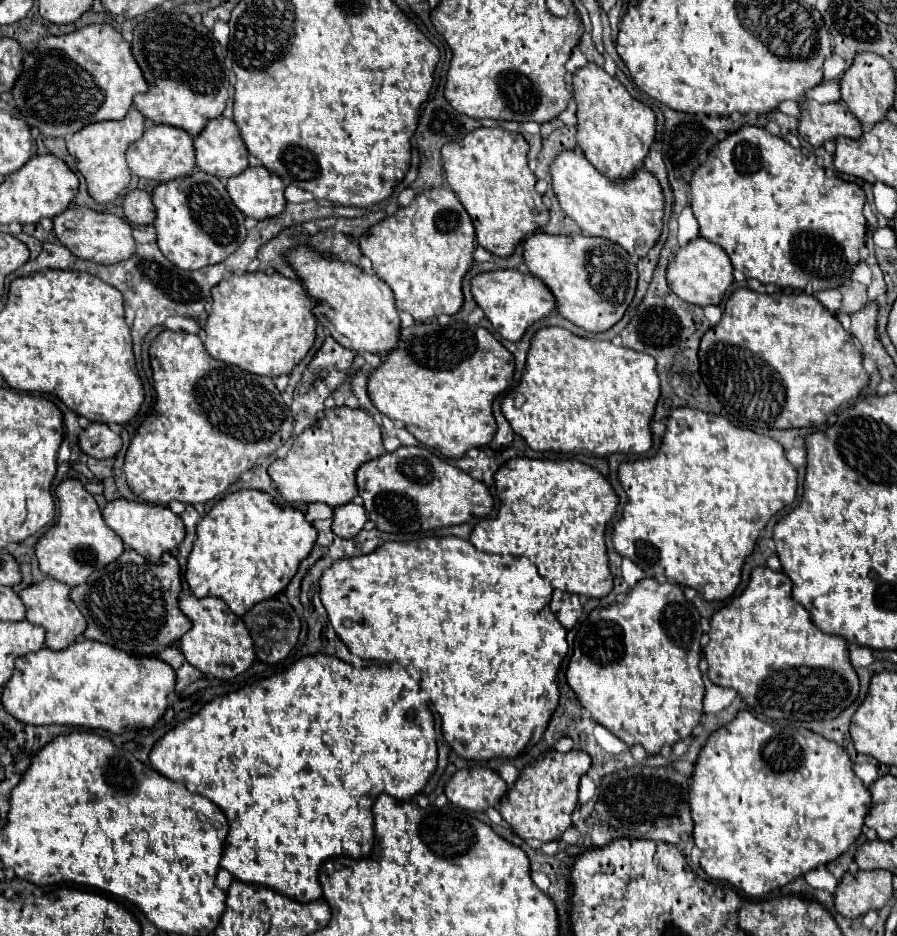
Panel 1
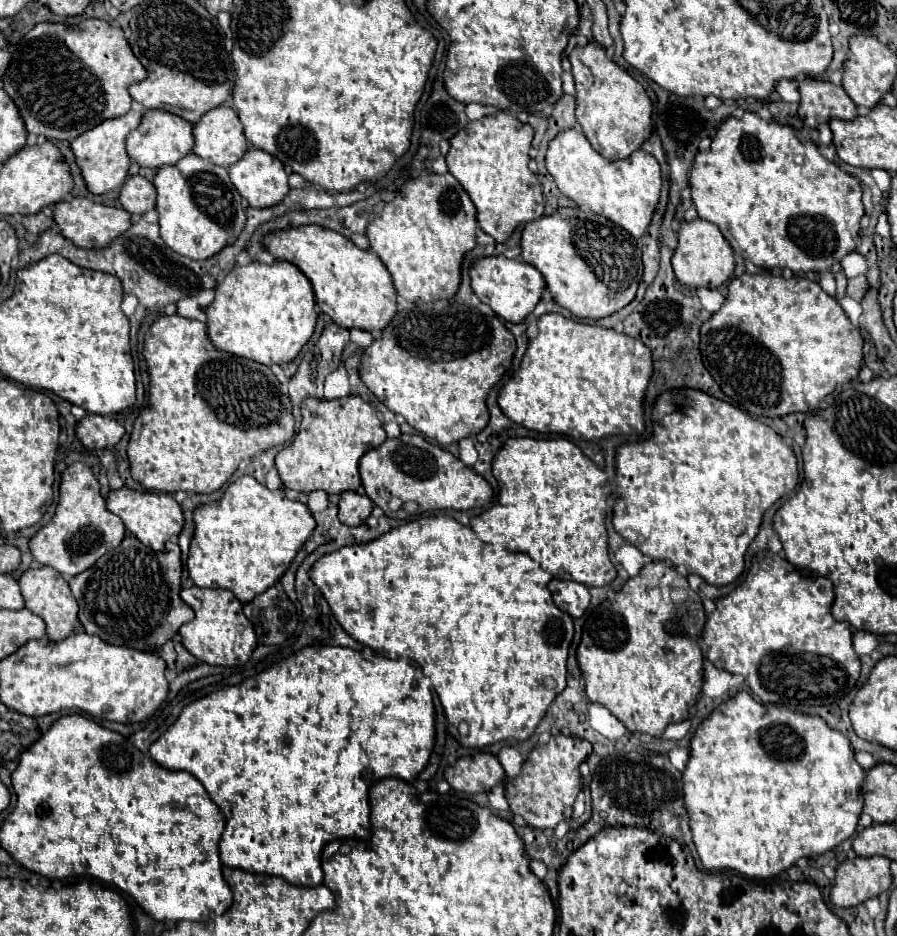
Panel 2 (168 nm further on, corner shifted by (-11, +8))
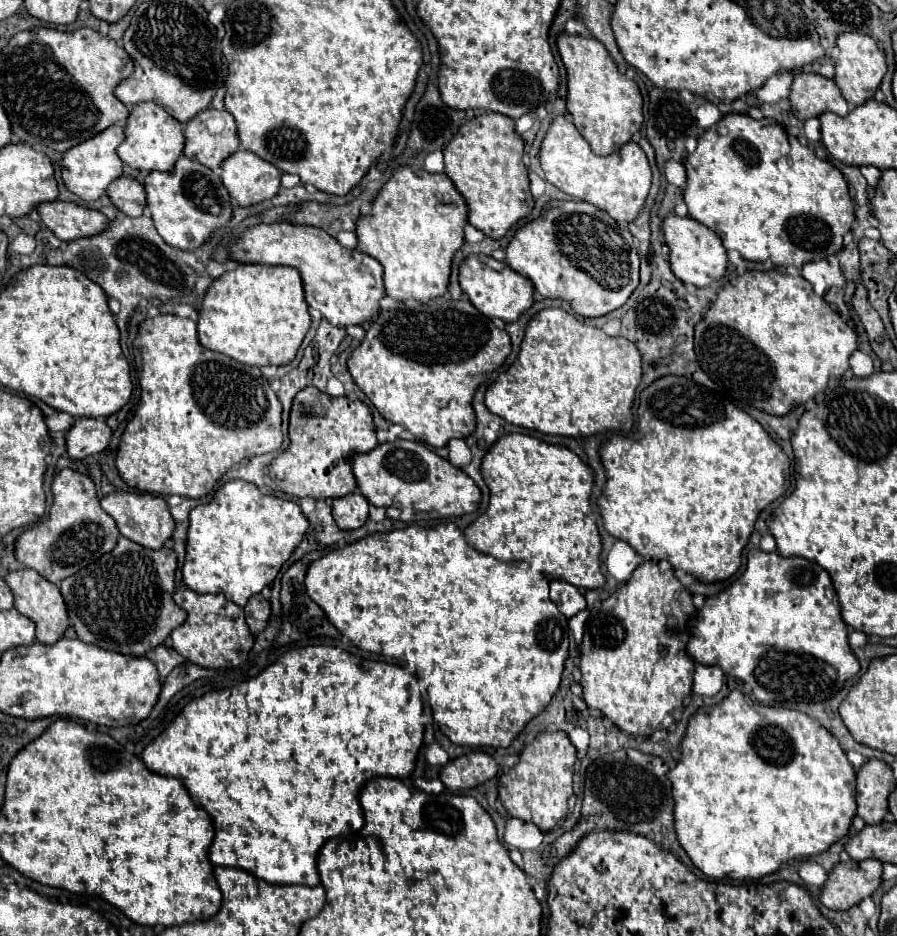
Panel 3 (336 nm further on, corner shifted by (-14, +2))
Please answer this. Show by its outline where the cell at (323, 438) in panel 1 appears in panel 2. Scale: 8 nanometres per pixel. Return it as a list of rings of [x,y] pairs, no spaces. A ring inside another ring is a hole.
[[[346,396],[336,400],[326,398],[306,398],[302,402],[302,422],[300,430],[296,432],[292,444],[276,454],[276,470],[286,488],[296,492],[314,492],[324,490],[326,494],[342,494],[344,490],[358,490],[360,488],[360,474],[358,474],[358,460],[364,456],[368,448],[376,448],[384,442],[386,432],[382,430],[382,422],[376,418],[376,410],[364,402],[360,396]]]

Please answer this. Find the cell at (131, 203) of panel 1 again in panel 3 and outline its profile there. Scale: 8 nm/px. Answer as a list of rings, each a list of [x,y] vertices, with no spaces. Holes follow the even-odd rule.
[[[121,176],[115,182],[111,182],[107,192],[109,192],[115,208],[127,216],[141,216],[143,208],[147,206],[145,204],[147,196],[143,194],[143,184],[135,178]]]

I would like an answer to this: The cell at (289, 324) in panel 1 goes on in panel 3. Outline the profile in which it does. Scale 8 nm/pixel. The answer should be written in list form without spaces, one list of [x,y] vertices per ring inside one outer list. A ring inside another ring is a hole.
[[[265,264],[237,266],[211,282],[199,310],[199,342],[247,366],[283,366],[295,358],[311,326],[307,310],[301,274],[295,268]]]

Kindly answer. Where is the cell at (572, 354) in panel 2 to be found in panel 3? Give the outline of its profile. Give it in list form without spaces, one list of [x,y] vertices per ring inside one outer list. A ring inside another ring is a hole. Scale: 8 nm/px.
[[[545,308],[533,316],[525,328],[525,340],[517,362],[487,388],[485,406],[509,424],[537,430],[551,436],[585,438],[605,430],[629,434],[633,428],[631,406],[641,382],[641,354],[627,338],[607,336],[601,328],[579,322],[561,308]]]

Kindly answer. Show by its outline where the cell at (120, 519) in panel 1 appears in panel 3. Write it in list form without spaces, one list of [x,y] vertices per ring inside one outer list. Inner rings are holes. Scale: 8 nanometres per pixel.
[[[113,492],[107,494],[101,500],[101,508],[117,522],[117,528],[123,536],[127,536],[129,540],[151,548],[151,550],[159,550],[163,548],[163,544],[171,538],[173,530],[175,530],[175,520],[167,508],[167,502],[161,496],[151,496],[151,494],[133,494],[133,492]]]

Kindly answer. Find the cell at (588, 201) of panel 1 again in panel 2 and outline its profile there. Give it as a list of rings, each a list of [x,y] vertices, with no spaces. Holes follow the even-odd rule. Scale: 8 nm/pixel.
[[[568,128],[548,142],[546,170],[560,192],[572,198],[576,206],[608,216],[608,220],[626,228],[634,238],[640,238],[646,232],[662,188],[660,166],[652,154],[636,150],[624,160],[606,160],[590,146],[580,128]]]

